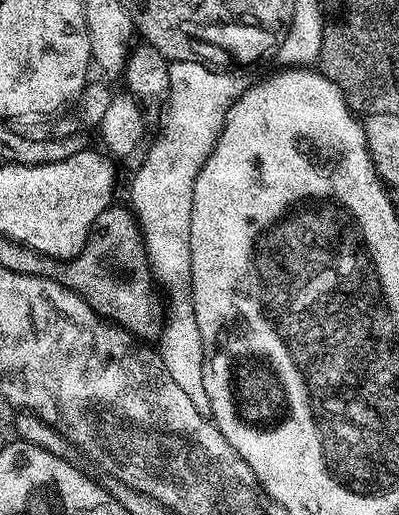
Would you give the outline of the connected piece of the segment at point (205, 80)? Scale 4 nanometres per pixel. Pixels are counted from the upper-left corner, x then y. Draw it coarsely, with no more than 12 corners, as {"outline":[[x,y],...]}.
{"outline":[[170,61],[133,174],[171,380],[208,415],[191,295],[192,192],[247,82]]}

